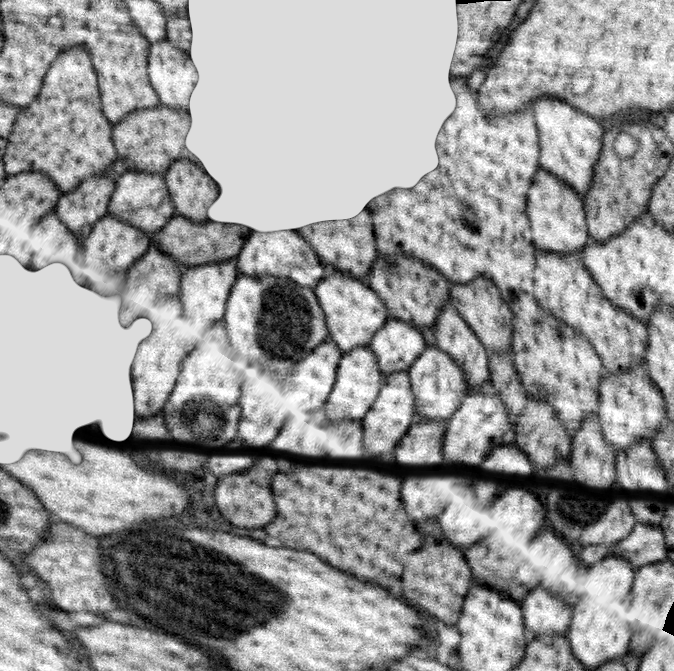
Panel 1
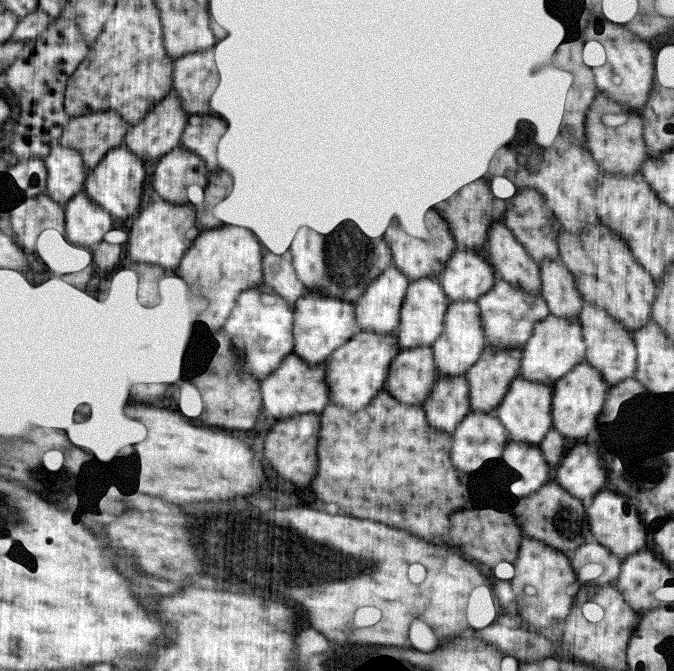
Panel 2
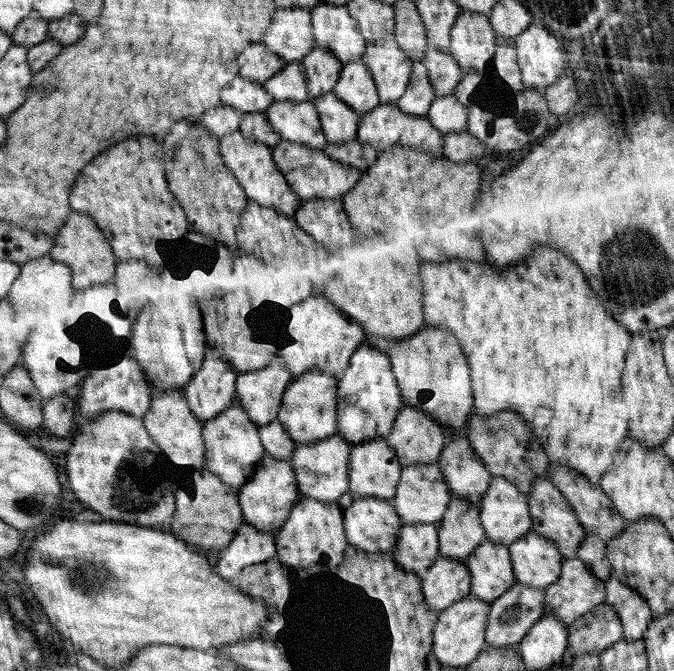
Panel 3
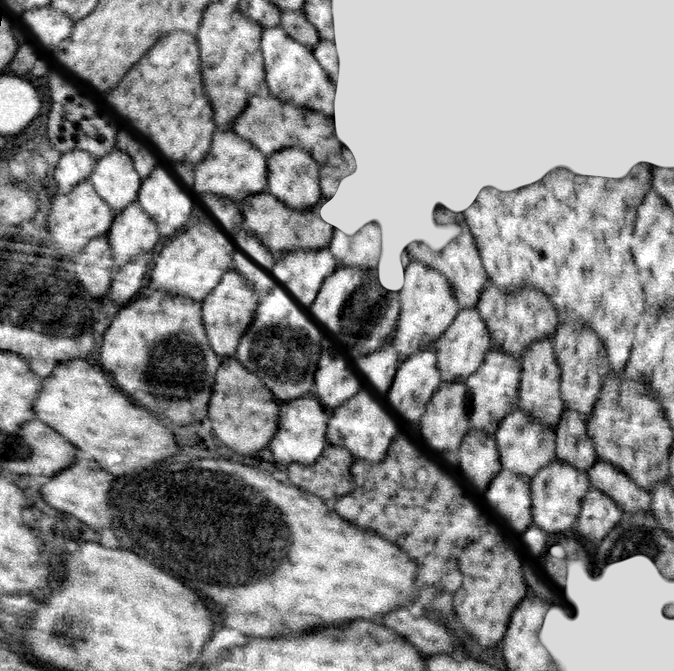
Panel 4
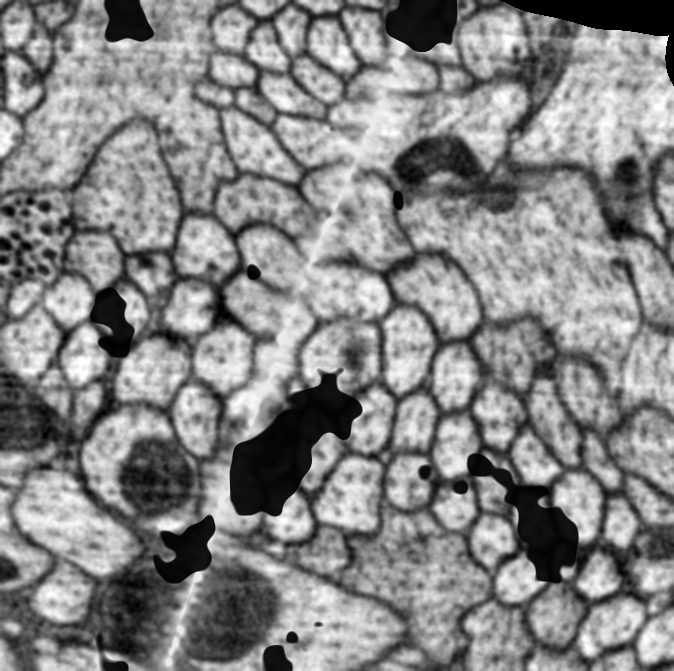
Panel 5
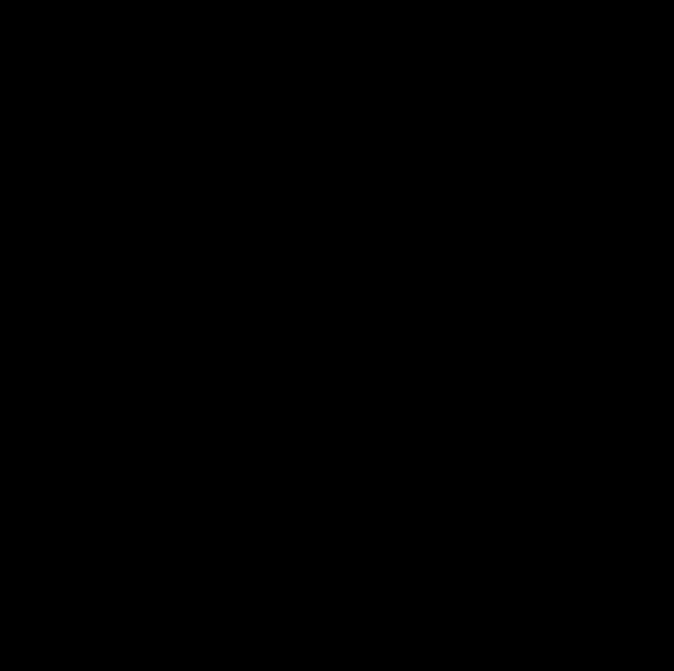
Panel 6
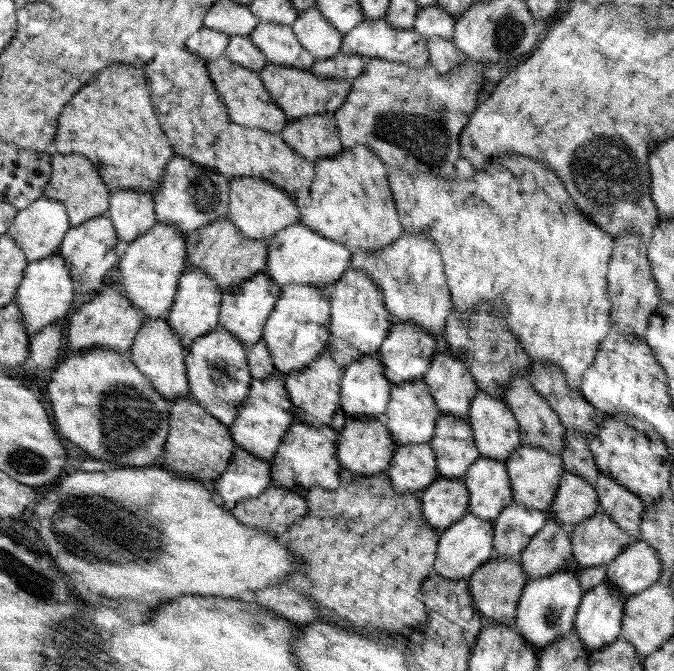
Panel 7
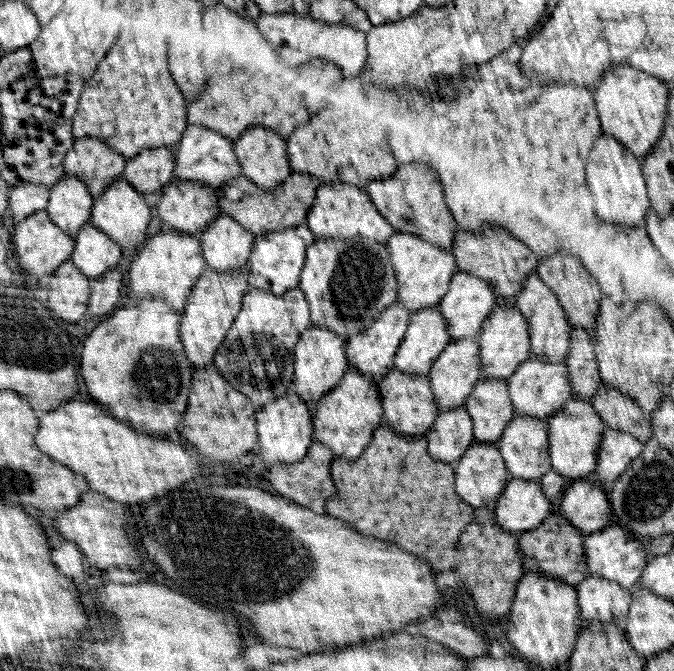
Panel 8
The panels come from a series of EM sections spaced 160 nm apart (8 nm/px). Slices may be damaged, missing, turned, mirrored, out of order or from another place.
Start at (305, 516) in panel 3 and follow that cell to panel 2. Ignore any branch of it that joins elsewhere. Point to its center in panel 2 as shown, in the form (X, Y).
(357, 373)

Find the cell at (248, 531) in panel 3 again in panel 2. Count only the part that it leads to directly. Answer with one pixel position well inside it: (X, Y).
(295, 388)

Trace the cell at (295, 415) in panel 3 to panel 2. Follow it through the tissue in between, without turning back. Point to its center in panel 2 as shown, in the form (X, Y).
(335, 254)

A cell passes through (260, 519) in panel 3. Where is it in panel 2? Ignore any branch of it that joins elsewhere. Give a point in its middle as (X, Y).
(323, 325)

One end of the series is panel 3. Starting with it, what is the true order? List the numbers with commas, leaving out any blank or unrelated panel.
3, 7, 5, 4, 8, 1, 2

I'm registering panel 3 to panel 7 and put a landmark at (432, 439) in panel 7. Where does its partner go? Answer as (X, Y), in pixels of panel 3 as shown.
(445, 507)

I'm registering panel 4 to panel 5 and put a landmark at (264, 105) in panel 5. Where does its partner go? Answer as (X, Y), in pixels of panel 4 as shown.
(317, 46)

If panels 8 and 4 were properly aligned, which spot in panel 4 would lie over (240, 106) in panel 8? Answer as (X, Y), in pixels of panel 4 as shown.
(269, 111)

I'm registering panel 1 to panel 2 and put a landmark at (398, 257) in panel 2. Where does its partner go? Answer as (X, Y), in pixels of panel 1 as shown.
(335, 314)

